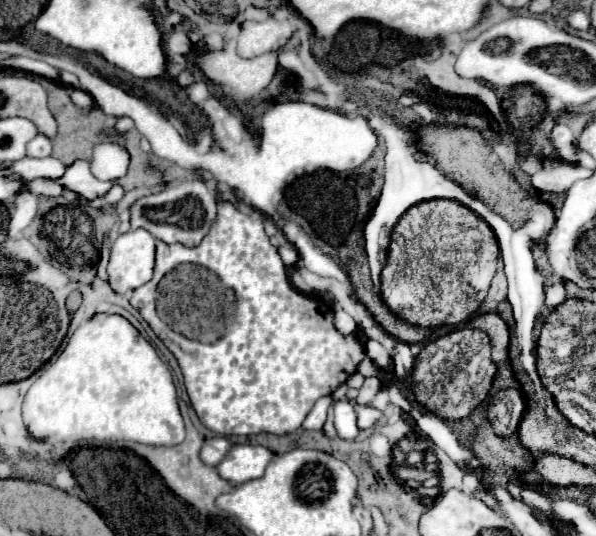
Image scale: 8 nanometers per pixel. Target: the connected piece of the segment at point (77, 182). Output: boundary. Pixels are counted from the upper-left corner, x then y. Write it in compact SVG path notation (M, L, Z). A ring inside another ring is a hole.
M77 159L73 165L67 167L67 177L59 177L57 183L61 183L65 189L71 189L85 199L95 199L111 189L111 181L101 181L91 173L91 163L85 159Z

